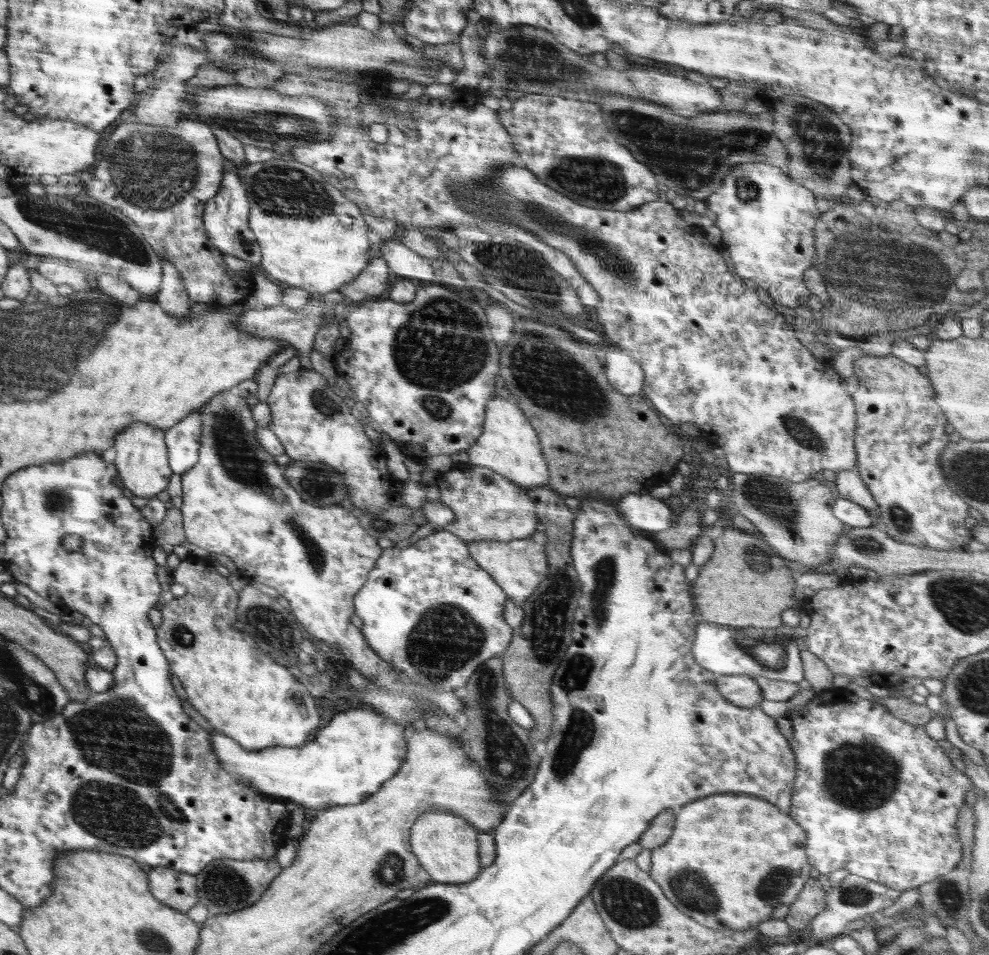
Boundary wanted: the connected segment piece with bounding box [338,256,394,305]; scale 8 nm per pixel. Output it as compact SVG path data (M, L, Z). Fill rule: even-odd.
M374 257L364 270L348 284L338 290L344 298L350 298L353 305L381 298L391 287L394 277L384 257Z

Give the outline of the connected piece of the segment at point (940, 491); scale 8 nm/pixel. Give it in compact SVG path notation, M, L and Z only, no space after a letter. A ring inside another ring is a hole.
M892 354L861 356L854 361L853 366L859 378L859 385L850 389L856 411L855 469L878 503L883 531L896 541L918 547L938 550L965 548L971 539L970 530L965 526L966 518L970 517L969 506L946 485L940 468L940 456L951 441L944 430L948 419L935 400L930 379L920 373L918 367Z

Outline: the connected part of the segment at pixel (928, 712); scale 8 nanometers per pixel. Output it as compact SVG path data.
M875 697L875 701L886 706L896 718L910 724L924 726L934 717L934 712L929 707L914 703L910 697Z

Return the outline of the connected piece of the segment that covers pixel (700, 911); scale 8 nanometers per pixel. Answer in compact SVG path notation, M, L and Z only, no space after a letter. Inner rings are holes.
M742 793L716 794L716 796L702 798L702 800L694 800L692 804L685 804L679 807L676 812L678 812L678 816L676 816L676 822L674 822L674 832L666 843L651 850L652 867L649 874L652 880L663 890L666 898L680 912L686 913L692 920L702 924L705 928L733 932L757 929L758 924L772 919L774 910L777 910L779 906L793 903L810 878L811 866L808 864L809 859L806 856L806 832L790 818L788 813L780 812L779 808L770 804L768 800L760 798L760 796L743 795Z

